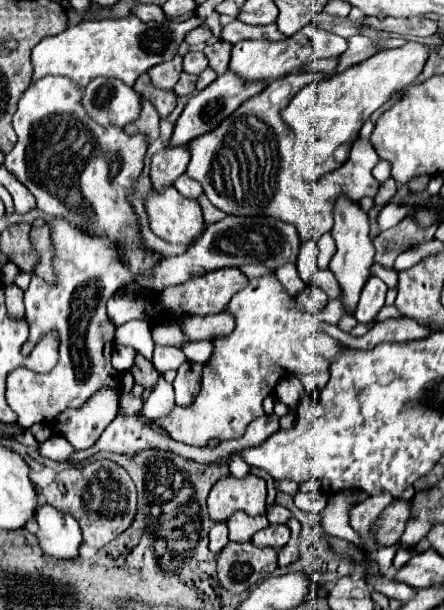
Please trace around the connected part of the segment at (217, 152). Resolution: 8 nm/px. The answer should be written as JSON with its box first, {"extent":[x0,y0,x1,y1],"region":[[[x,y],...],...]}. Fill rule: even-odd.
{"extent":[186,72,380,240],"region":[[[302,72],[272,80],[260,94],[242,102],[234,114],[224,118],[216,130],[206,132],[186,144],[192,154],[186,174],[202,184],[216,208],[234,216],[274,216],[284,222],[292,222],[302,240],[318,240],[322,234],[332,230],[332,206],[340,192],[348,194],[352,200],[374,196],[378,192],[378,182],[372,176],[372,168],[380,162],[380,156],[368,140],[360,138],[352,144],[346,164],[330,174],[318,176],[314,182],[304,180],[306,162],[310,162],[310,156],[298,148],[296,136],[280,118],[280,110],[288,104],[292,94],[322,78],[326,78],[326,74]],[[276,140],[279,167],[272,158]]]}

